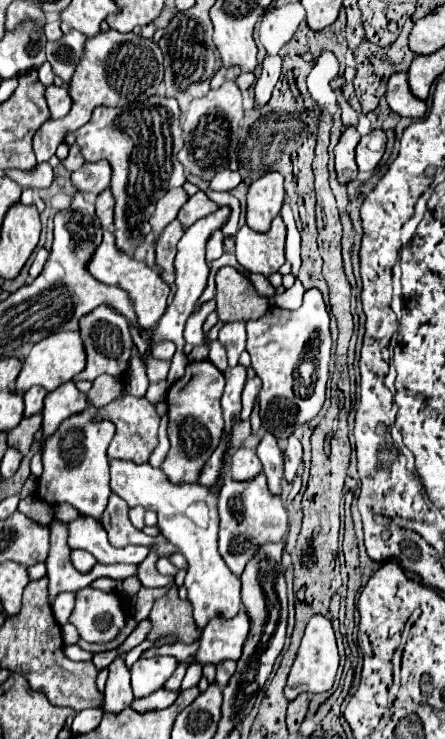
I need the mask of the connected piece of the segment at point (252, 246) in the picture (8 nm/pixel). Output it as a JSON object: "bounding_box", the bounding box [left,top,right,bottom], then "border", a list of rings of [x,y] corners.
{"bounding_box":[236,216,286,276],"border":[[[276,216],[272,228],[264,234],[242,226],[236,232],[236,258],[248,272],[270,276],[272,272],[278,272],[278,268],[286,262],[284,240],[286,226],[282,216]]]}

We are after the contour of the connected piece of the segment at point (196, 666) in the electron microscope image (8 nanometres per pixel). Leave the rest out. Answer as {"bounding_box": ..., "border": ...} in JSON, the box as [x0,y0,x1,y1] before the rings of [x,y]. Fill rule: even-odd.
{"bounding_box":[182,662,202,688],"border":[[[193,662],[187,668],[185,677],[182,681],[182,688],[191,688],[197,685],[202,675],[202,666],[197,662]]]}

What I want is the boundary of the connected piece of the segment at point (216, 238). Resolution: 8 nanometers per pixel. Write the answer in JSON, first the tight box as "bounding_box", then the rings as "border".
{"bounding_box":[206,230,224,262],"border":[[[216,230],[210,240],[208,240],[208,246],[206,246],[206,260],[212,262],[216,258],[220,258],[224,254],[224,234],[220,230]]]}

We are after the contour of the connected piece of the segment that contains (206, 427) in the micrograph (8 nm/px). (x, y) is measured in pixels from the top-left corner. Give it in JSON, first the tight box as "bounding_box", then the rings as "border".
{"bounding_box":[162,362,224,484],"border":[[[190,362],[186,366],[186,374],[176,380],[166,396],[168,402],[168,438],[170,438],[170,452],[162,464],[168,480],[174,484],[182,482],[196,482],[198,472],[204,462],[210,458],[214,448],[218,448],[222,438],[222,398],[224,390],[224,374],[210,362]]]}

